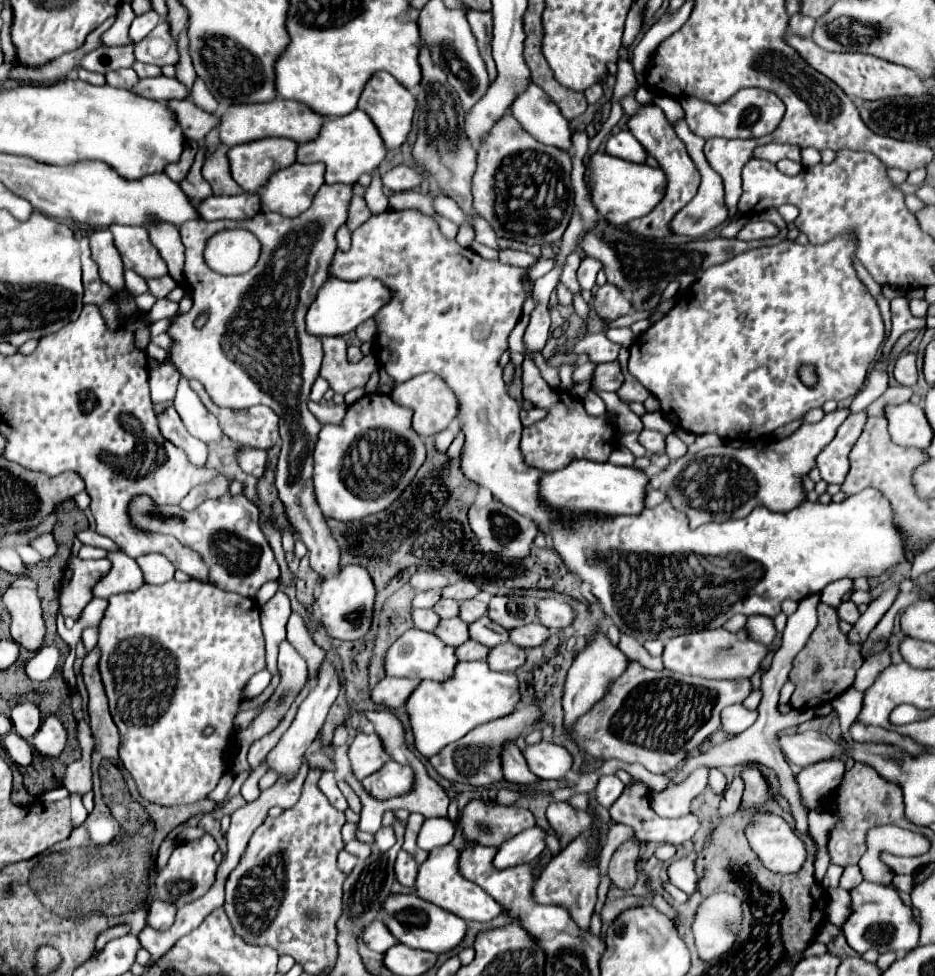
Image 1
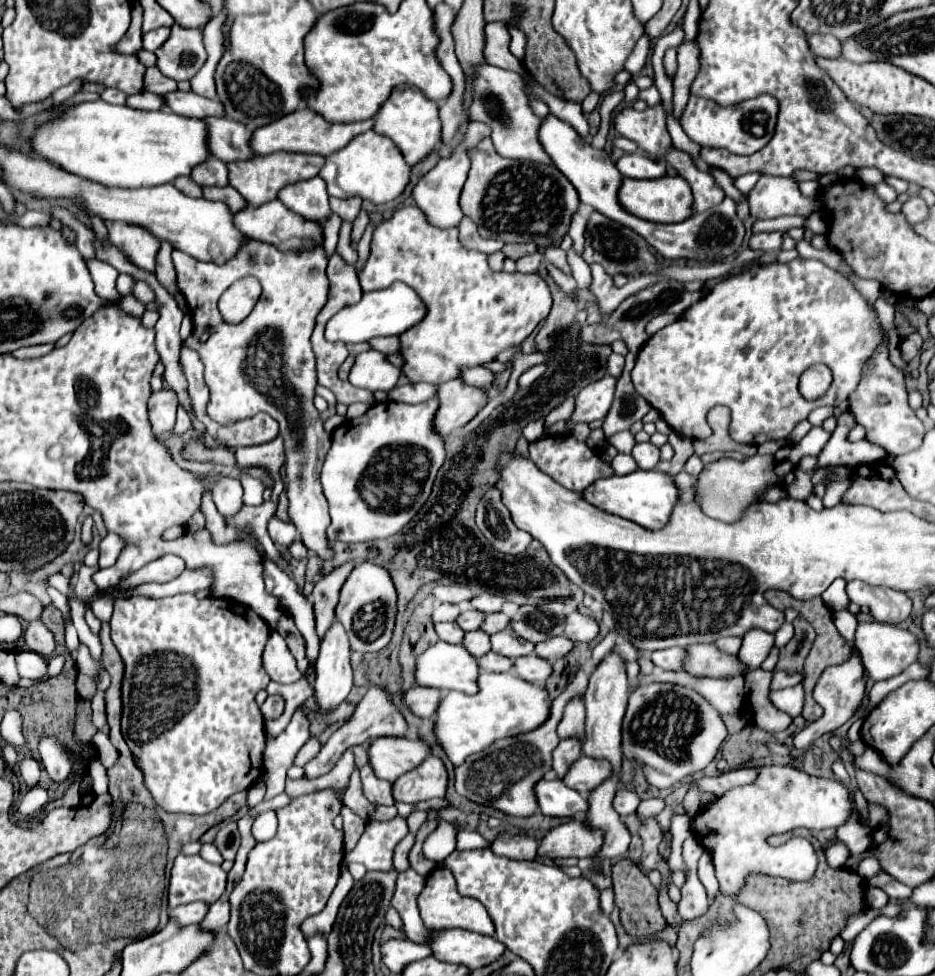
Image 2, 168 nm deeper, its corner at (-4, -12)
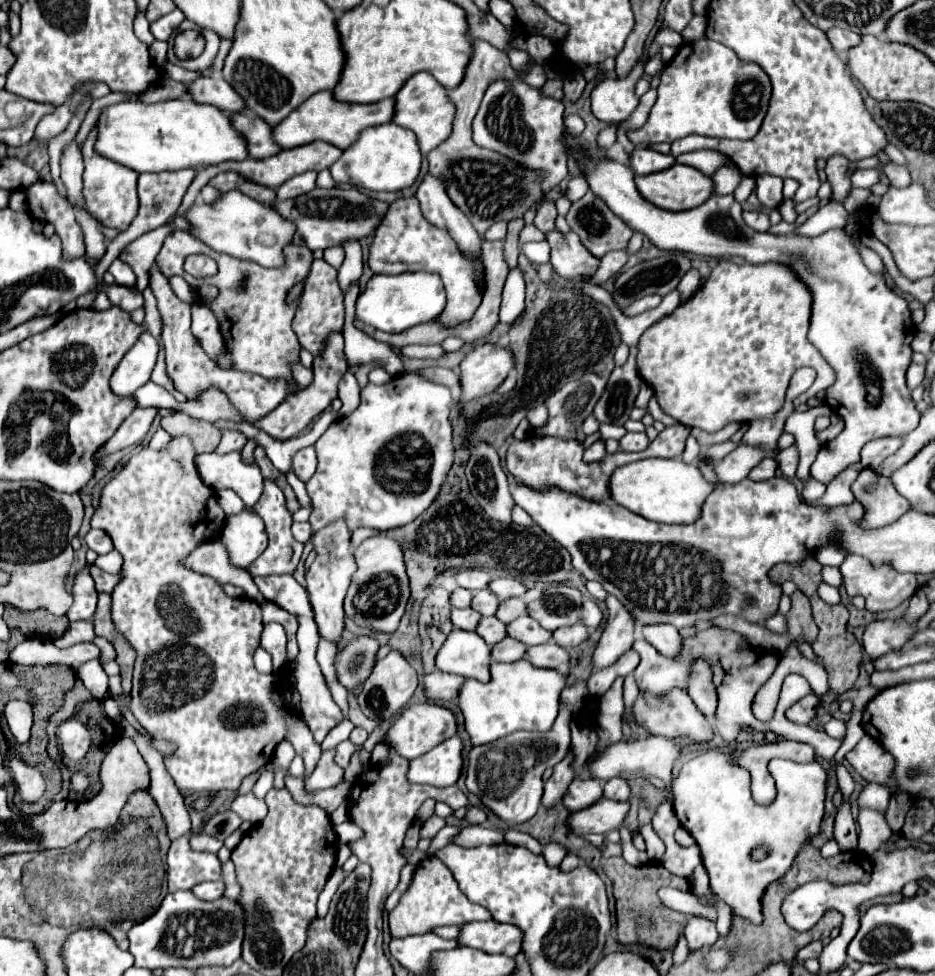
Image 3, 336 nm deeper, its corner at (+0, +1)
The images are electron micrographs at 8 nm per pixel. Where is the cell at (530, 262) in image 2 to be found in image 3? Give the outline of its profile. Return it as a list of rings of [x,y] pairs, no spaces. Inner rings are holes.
[[[529,224],[529,226],[525,226],[521,230],[521,244],[533,242],[533,240],[543,240],[543,238],[545,238],[545,234],[535,224]]]

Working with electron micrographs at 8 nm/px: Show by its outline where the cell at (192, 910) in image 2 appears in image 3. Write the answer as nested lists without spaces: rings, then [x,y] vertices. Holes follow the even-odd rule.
[[[215,880],[215,882],[203,882],[203,884],[197,884],[197,886],[193,886],[193,892],[195,892],[195,896],[199,896],[201,900],[217,900],[217,898],[221,898],[223,896],[223,892],[225,892],[225,884],[223,884],[223,880]]]

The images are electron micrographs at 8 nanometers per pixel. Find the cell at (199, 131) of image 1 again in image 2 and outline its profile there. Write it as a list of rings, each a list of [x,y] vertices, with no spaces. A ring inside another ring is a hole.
[[[207,117],[207,147],[213,157],[231,163],[235,159],[249,159],[253,151],[249,149],[251,131],[239,121],[227,117]]]

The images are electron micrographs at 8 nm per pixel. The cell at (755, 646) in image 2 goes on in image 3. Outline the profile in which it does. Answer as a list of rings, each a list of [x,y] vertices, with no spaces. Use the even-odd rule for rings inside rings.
[[[775,614],[775,616],[771,616],[767,622],[765,622],[765,626],[769,628],[769,630],[773,630],[775,634],[787,634],[787,616],[783,616],[783,614]]]

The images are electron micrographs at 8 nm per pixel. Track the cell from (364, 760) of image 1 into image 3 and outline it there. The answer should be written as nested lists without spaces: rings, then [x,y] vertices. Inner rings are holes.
[[[425,702],[425,704],[409,706],[403,714],[399,714],[397,720],[395,720],[395,724],[389,728],[387,738],[389,738],[389,744],[391,744],[401,756],[413,760],[413,758],[423,756],[425,752],[429,752],[431,748],[435,748],[435,746],[441,744],[443,740],[455,736],[455,732],[457,732],[457,718],[455,718],[453,710],[443,708],[443,706],[439,706],[439,704]]]

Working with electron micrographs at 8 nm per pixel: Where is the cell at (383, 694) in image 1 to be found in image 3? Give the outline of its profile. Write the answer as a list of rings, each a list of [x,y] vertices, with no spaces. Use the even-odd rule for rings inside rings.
[[[437,670],[425,676],[425,694],[429,700],[455,700],[463,684],[465,684],[463,676],[445,674]]]

